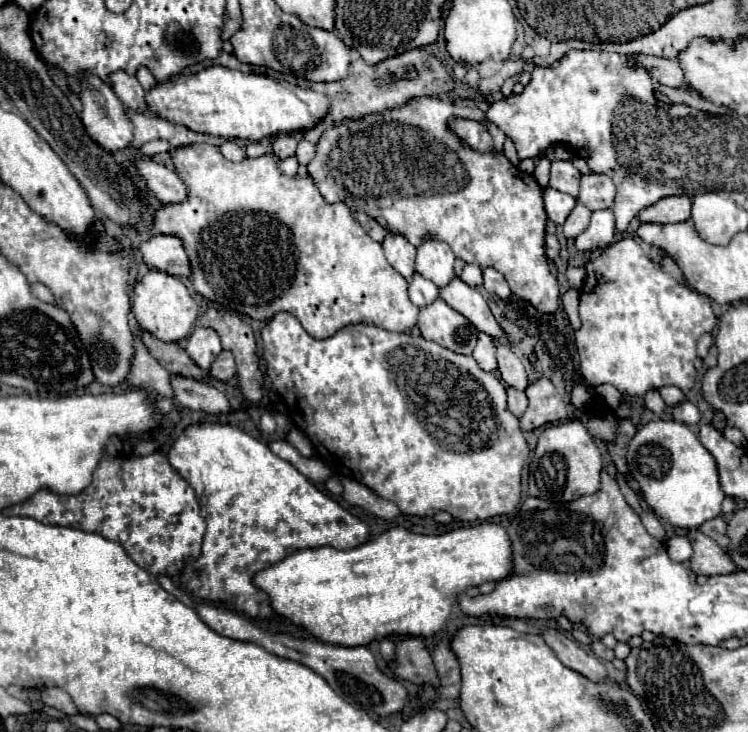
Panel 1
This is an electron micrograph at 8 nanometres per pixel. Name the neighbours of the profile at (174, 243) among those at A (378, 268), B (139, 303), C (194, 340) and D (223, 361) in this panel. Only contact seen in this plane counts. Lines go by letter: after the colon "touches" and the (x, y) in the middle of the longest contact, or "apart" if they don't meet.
A: touches (184, 247)
B: touches (167, 273)
C: apart
D: apart

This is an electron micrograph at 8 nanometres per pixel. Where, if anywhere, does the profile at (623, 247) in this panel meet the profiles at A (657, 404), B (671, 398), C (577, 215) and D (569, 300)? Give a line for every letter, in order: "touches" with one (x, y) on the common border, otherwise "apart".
A: touches (649, 391)
B: touches (675, 386)
C: apart
D: touches (578, 310)

